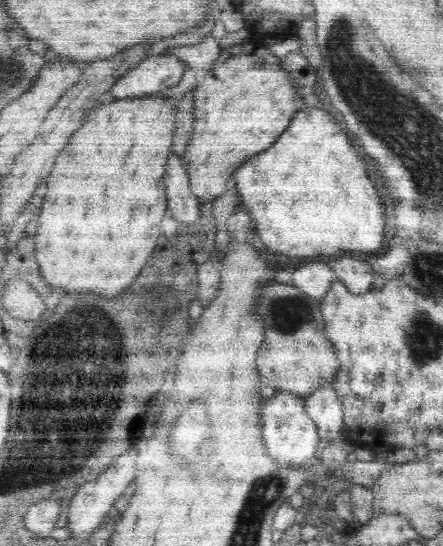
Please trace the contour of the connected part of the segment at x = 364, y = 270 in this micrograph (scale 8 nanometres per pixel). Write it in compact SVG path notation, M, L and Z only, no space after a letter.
M341 257L329 261L329 267L335 272L336 279L343 282L354 294L362 294L374 287L376 271L366 261Z

